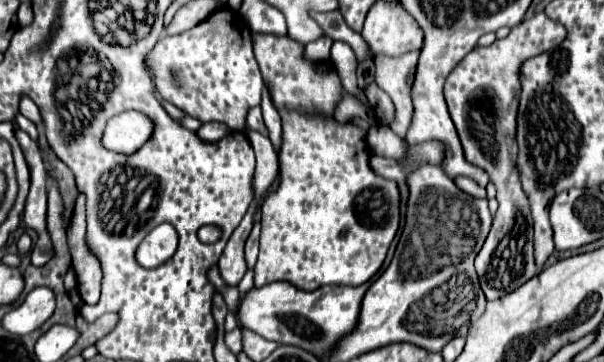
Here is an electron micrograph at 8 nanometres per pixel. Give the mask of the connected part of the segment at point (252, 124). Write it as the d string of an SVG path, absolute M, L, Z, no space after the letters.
M259 106L251 108L251 110L249 110L249 114L247 114L247 120L245 120L245 134L247 134L247 132L251 132L251 130L261 132L261 134L269 134L269 132L267 132L267 126L265 126L265 122L263 122L261 108L259 108Z

